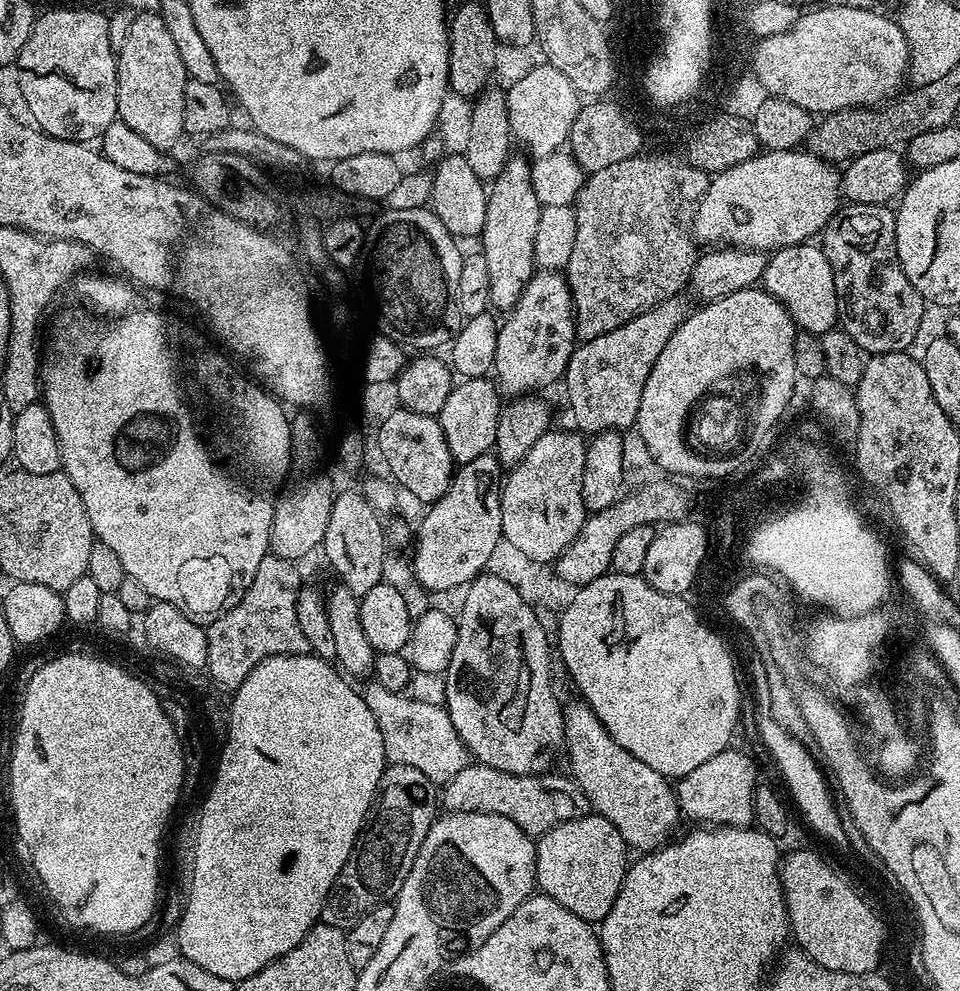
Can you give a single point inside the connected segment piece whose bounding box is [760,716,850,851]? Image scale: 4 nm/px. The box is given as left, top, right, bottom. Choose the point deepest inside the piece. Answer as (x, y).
(806, 783)

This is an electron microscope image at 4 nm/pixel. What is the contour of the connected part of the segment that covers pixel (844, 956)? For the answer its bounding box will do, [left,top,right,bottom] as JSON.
[778,848,886,974]

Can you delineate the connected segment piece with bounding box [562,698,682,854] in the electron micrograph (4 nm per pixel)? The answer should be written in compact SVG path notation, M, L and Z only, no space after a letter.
M582 698L564 700L564 743L568 748L571 779L584 791L584 797L595 815L605 816L622 834L624 843L637 853L647 854L671 841L676 823L682 820L680 804L669 777L650 770L646 762L634 758L630 750L622 750L602 726L592 707Z

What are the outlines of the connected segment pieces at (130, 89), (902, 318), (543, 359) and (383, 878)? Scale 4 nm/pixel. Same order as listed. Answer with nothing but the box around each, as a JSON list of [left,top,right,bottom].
[[116,11,189,150],[822,204,926,354],[494,270,578,398],[320,764,438,930]]

